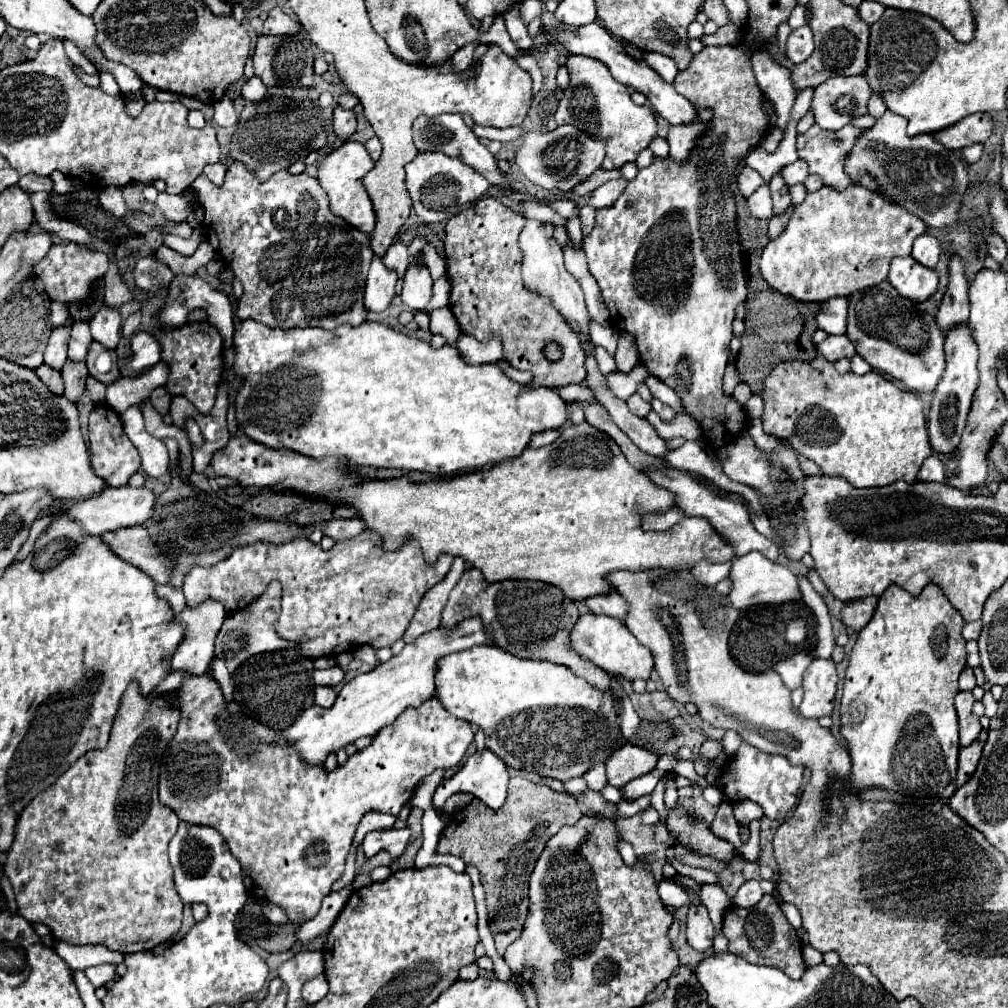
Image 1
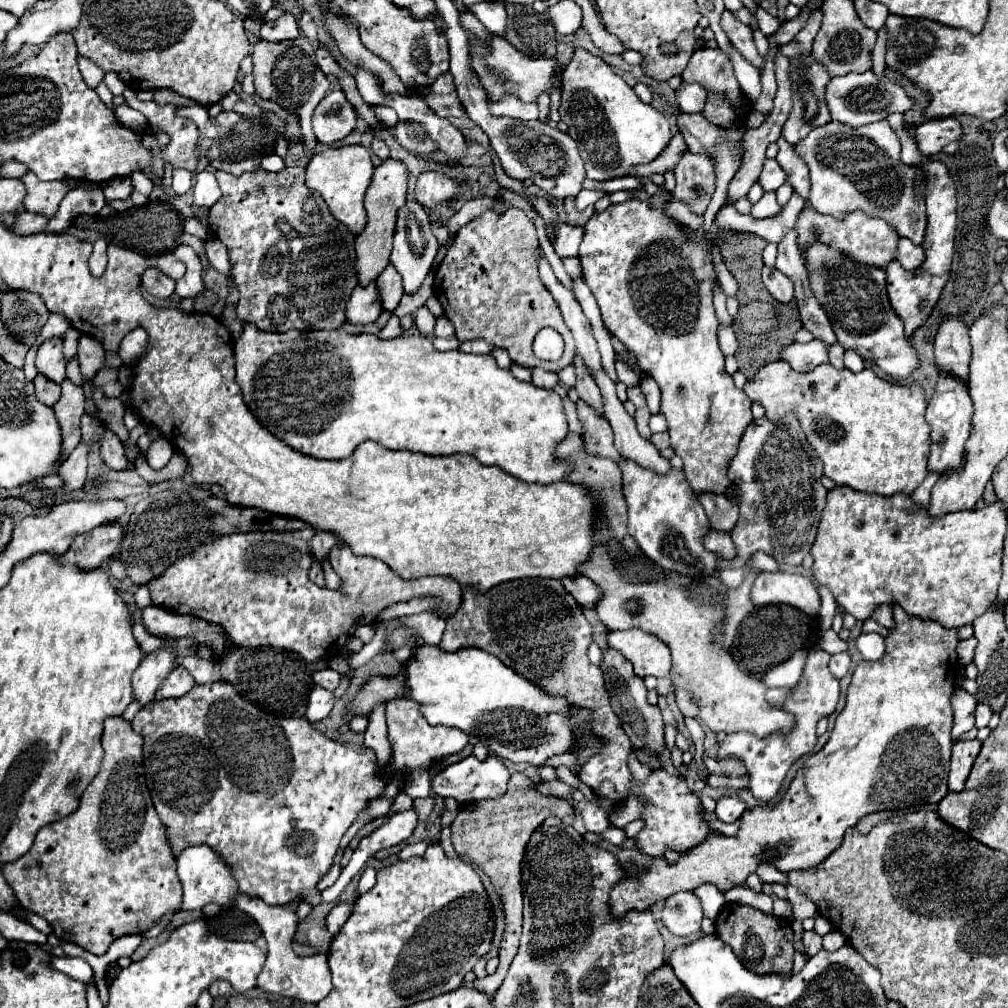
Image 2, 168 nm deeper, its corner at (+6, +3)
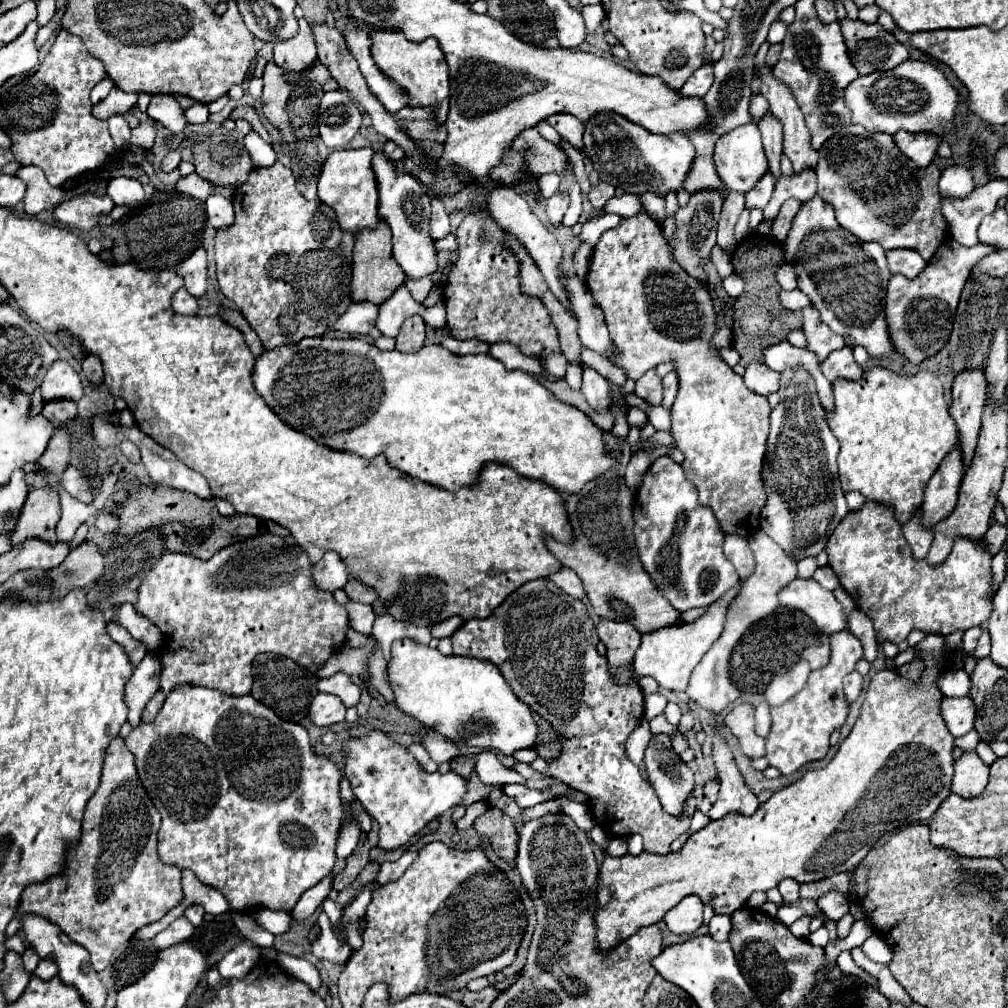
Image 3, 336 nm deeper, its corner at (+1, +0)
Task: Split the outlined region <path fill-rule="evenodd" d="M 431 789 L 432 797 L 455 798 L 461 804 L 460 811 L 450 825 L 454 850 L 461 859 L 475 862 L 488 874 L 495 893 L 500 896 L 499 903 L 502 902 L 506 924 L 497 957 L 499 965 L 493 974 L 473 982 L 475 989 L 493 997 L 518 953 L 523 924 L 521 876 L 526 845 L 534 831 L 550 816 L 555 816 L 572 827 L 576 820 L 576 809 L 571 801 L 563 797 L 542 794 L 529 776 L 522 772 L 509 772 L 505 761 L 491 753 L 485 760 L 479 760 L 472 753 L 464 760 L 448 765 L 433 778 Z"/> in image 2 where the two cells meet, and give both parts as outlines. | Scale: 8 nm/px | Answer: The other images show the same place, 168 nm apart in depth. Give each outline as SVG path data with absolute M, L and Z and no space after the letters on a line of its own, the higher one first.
M472 753L464 760L448 765L445 770L441 770L433 778L431 795L432 797L455 798L461 805L475 801L493 800L505 794L510 776L511 772L507 770L505 761L497 755L489 753L485 760L479 760Z
M522 772L511 773L507 790L503 796L493 800L482 800L461 805L460 811L450 825L450 838L454 850L461 859L478 864L490 877L495 893L500 896L502 910L506 917L504 933L500 940L498 952L499 965L493 974L476 979L473 983L475 989L493 997L500 988L512 960L518 953L519 941L523 922L523 890L521 883L522 862L526 852L526 845L534 831L550 816L557 817L565 825L571 826L576 820L575 806L563 797L542 794L535 788L535 782Z

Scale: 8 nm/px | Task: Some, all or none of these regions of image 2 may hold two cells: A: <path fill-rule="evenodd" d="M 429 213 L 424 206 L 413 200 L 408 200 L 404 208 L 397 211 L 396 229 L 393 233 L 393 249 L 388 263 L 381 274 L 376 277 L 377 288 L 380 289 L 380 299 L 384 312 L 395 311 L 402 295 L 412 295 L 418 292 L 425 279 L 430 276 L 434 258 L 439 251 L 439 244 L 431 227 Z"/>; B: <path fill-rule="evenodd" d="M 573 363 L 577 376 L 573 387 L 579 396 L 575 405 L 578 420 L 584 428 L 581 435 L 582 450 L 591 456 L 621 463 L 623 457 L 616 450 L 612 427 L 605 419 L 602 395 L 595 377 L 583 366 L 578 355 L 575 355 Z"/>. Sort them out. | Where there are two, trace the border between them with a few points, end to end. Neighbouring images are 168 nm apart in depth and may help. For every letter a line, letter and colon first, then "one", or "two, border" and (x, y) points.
A: two, border (392, 263), (402, 280), (403, 294)
B: two, border (579, 399), (585, 401), (604, 417)

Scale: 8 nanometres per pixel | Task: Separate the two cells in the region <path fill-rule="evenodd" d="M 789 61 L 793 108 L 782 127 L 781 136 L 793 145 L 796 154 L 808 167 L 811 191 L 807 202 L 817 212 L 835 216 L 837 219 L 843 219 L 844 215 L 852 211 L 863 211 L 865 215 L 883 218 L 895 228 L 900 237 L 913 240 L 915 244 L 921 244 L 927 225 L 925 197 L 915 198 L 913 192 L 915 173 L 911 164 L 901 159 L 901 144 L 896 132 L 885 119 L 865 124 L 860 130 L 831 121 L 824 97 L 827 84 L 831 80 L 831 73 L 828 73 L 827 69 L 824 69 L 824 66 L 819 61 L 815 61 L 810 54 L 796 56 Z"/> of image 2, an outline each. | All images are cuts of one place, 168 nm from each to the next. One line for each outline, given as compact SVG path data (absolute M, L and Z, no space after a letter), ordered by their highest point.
M810 54L796 56L790 59L790 79L792 84L793 108L782 127L781 136L792 145L800 143L814 128L831 122L831 117L825 101L824 92L828 82L831 80L831 73L824 69L824 66L815 61Z
M885 119L865 124L860 130L831 121L808 132L807 136L793 147L808 167L811 191L807 202L814 210L821 214L835 216L837 219L843 219L844 215L852 211L863 211L865 215L887 220L900 237L913 240L915 244L921 244L927 225L925 197L915 198L913 192L915 173L911 164L901 159L901 144L896 132L892 129Z

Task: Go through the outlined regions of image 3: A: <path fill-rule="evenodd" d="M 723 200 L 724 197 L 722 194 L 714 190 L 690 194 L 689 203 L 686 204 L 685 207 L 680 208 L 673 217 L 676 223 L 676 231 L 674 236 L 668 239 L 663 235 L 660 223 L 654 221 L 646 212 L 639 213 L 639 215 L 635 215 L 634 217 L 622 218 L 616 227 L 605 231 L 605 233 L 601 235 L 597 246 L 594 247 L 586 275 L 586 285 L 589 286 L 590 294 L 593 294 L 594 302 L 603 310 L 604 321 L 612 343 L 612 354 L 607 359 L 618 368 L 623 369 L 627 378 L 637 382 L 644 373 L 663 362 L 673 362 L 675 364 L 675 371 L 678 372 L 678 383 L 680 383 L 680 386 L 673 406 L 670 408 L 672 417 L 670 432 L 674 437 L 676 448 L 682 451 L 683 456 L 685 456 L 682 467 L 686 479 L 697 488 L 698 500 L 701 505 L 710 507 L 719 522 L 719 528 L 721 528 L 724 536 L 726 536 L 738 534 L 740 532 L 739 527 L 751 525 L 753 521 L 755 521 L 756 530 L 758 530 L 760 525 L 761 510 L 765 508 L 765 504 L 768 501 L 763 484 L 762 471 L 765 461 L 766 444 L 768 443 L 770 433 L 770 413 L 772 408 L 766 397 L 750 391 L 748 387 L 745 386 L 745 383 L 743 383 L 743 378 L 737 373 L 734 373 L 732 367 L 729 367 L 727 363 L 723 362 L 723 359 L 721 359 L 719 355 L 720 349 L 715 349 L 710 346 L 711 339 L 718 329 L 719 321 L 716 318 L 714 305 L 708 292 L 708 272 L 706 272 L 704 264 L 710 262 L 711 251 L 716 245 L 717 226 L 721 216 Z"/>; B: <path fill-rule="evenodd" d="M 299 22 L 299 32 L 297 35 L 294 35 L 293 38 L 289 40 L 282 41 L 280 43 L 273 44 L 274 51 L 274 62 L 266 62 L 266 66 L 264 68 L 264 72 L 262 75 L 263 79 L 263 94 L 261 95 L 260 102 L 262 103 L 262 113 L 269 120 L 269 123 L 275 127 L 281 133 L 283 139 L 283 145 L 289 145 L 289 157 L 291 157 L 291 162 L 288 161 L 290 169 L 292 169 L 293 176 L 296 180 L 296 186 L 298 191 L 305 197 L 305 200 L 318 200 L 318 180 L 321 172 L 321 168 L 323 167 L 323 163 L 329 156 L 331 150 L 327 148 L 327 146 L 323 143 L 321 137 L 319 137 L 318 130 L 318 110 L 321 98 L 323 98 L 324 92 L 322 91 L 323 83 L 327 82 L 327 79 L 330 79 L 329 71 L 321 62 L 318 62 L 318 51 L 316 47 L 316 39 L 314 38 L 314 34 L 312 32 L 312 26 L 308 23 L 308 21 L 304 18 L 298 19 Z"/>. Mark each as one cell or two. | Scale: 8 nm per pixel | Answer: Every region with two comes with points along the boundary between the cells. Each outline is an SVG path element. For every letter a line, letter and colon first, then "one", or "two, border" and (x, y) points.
A: two, border (667, 239), (665, 242), (670, 249), (671, 257), (700, 284), (707, 288)
B: two, border (274, 61), (286, 73), (307, 70), (317, 62)

